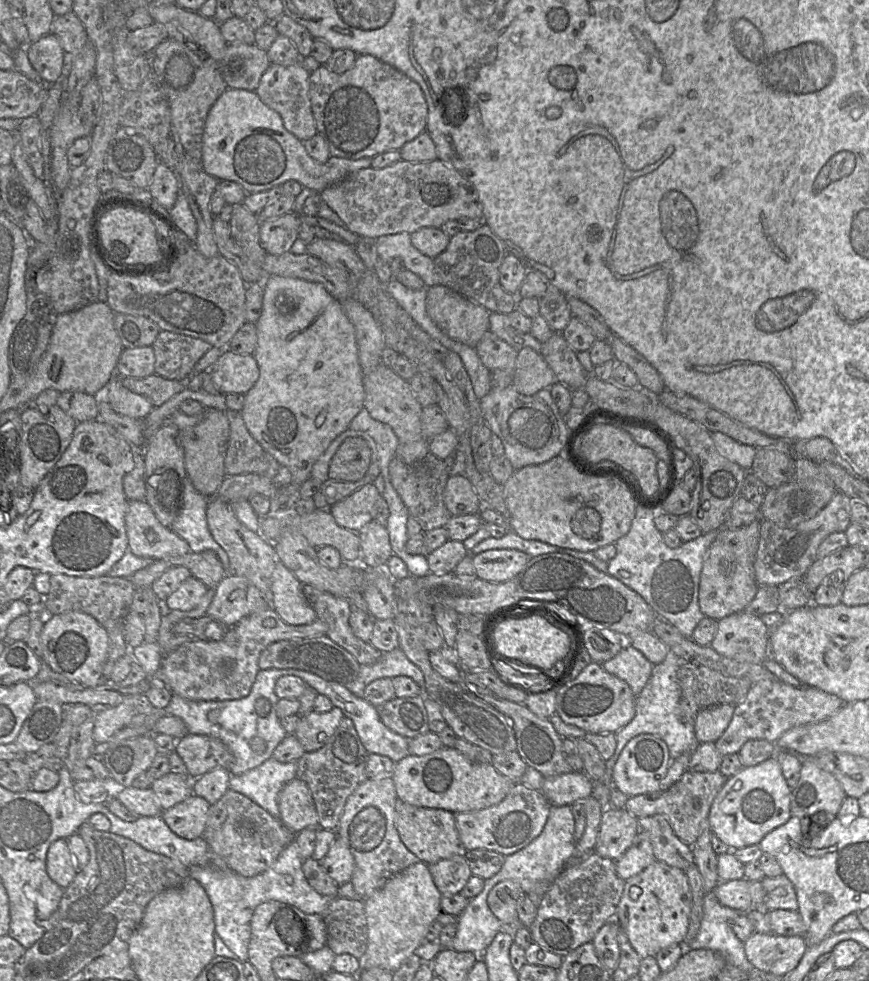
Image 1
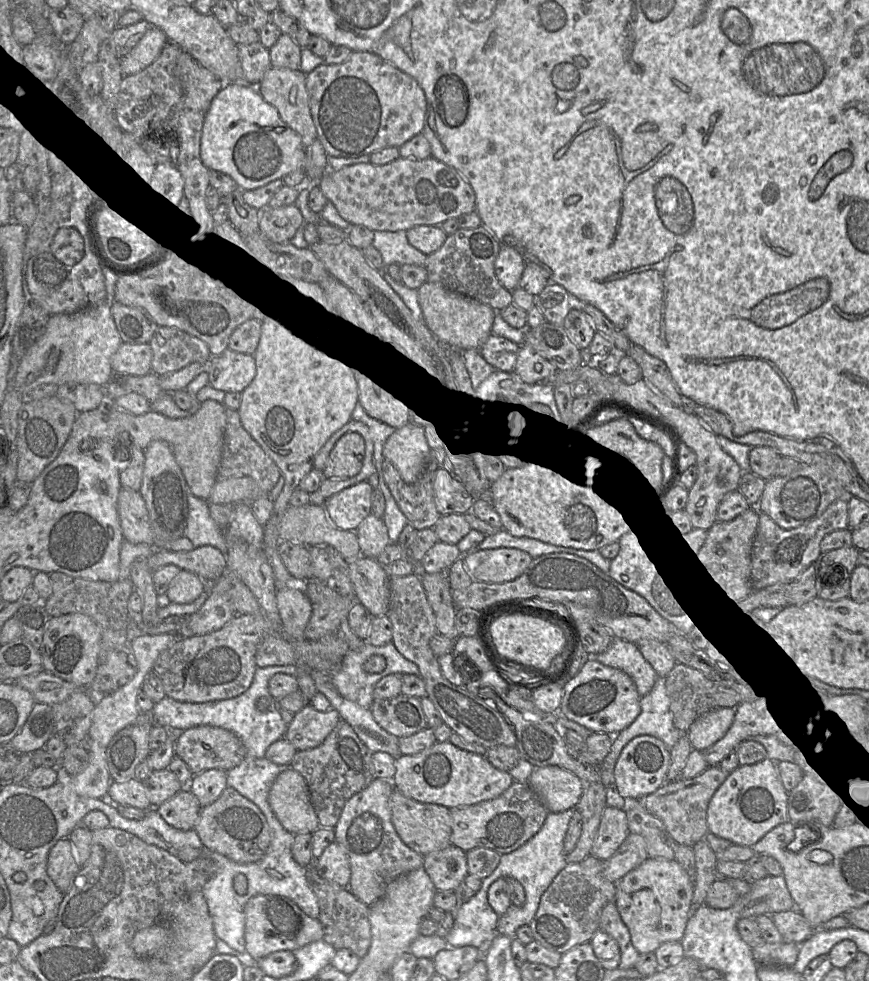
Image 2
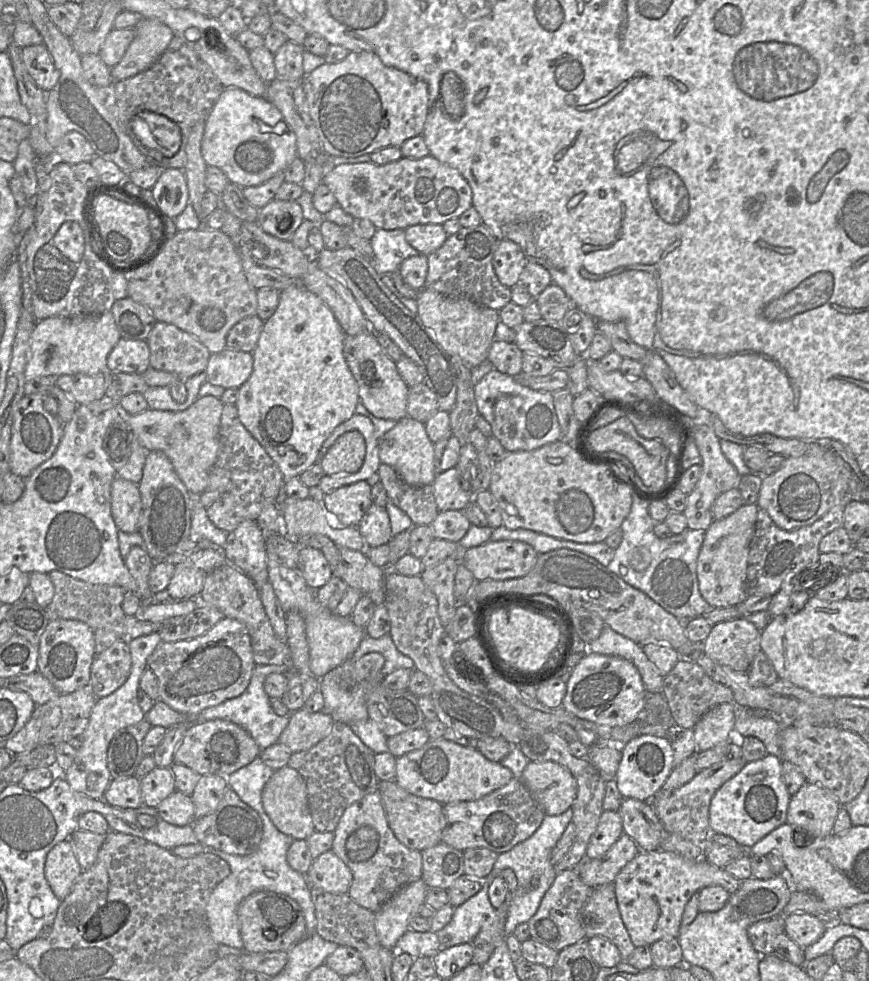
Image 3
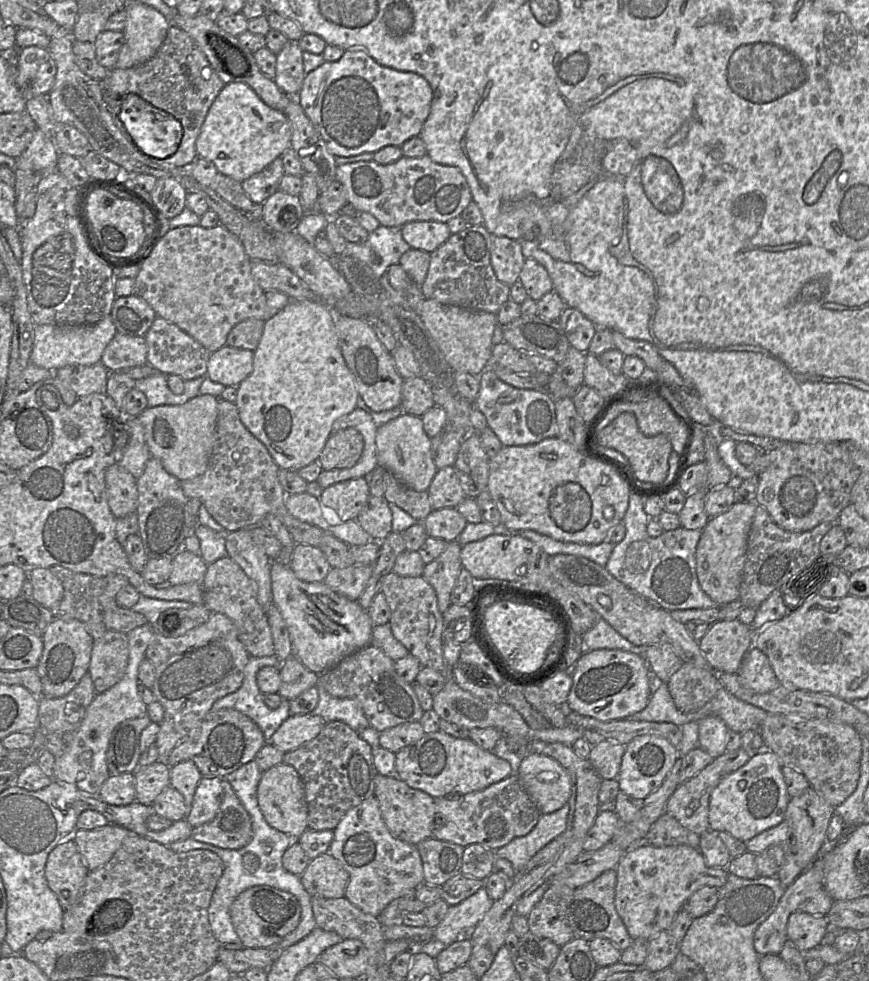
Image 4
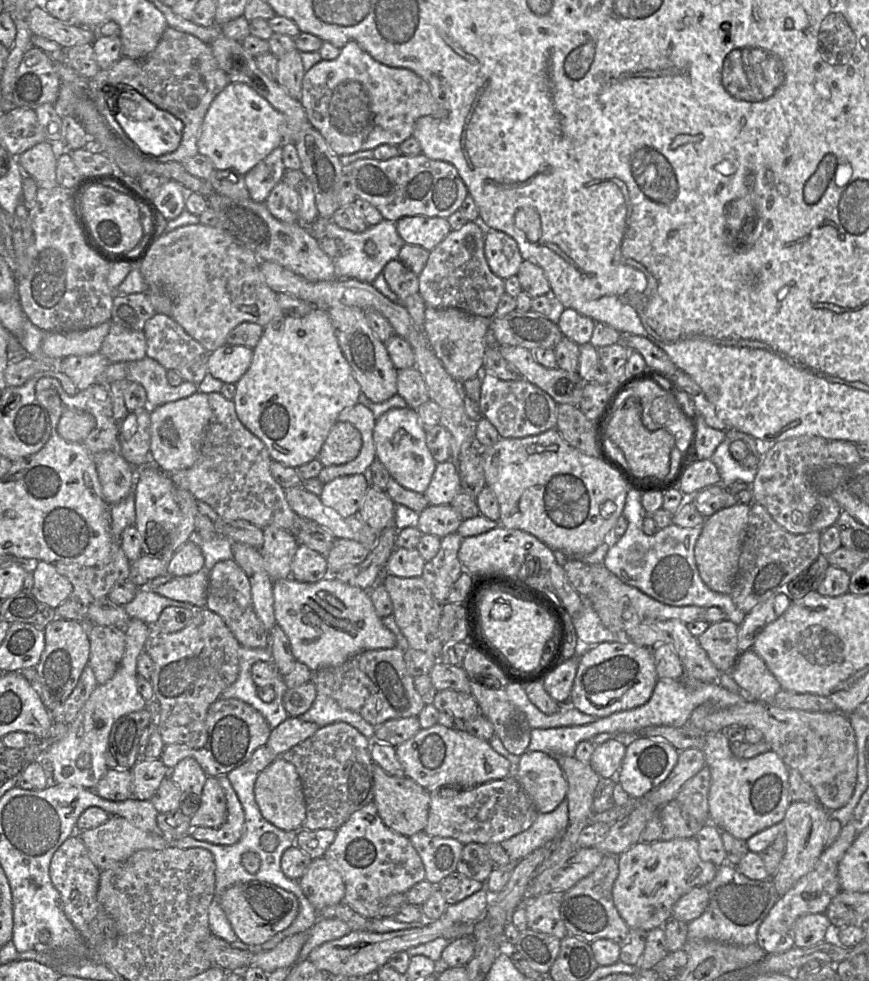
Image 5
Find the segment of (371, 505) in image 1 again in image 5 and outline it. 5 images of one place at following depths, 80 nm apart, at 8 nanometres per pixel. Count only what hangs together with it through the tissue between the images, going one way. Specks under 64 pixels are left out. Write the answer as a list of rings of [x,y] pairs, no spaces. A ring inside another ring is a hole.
[[[363,474],[340,476],[323,485],[322,504],[346,518],[357,515],[369,485]]]

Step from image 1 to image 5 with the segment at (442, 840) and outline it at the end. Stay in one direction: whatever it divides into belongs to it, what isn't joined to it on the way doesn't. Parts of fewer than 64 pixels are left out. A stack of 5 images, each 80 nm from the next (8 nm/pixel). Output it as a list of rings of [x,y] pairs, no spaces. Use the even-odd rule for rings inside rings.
[[[374,762],[373,776],[375,785],[374,803],[384,824],[394,832],[406,837],[423,831],[428,821],[431,793],[408,777],[388,774]]]

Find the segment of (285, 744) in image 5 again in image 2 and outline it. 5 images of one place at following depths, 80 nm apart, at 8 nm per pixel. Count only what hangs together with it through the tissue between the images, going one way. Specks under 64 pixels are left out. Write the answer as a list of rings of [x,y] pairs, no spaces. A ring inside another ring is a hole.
[[[307,704],[294,715],[288,725],[284,738],[297,751],[309,750],[320,746],[341,720],[337,710],[320,712]]]

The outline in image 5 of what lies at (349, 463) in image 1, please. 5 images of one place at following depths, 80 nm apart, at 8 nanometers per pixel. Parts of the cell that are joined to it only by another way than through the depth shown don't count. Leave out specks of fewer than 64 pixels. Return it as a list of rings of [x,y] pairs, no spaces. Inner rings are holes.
[[[336,421],[318,455],[324,467],[343,465],[353,461],[360,453],[362,436],[350,422]]]

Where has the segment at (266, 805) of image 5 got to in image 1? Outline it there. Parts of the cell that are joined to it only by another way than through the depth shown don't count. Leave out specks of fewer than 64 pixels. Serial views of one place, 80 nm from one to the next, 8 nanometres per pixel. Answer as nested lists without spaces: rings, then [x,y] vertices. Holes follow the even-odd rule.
[[[294,778],[287,782],[278,795],[278,806],[280,820],[294,833],[299,833],[305,828],[319,828],[319,817],[315,803],[307,784],[299,778]]]

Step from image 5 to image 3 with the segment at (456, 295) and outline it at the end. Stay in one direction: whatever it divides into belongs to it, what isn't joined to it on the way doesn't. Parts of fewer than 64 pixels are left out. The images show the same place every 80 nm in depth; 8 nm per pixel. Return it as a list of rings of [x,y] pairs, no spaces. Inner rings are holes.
[[[484,224],[462,227],[449,235],[444,244],[427,255],[428,274],[425,288],[454,298],[468,299],[497,311],[511,301],[511,288],[499,281],[493,267],[493,256],[499,240]]]

